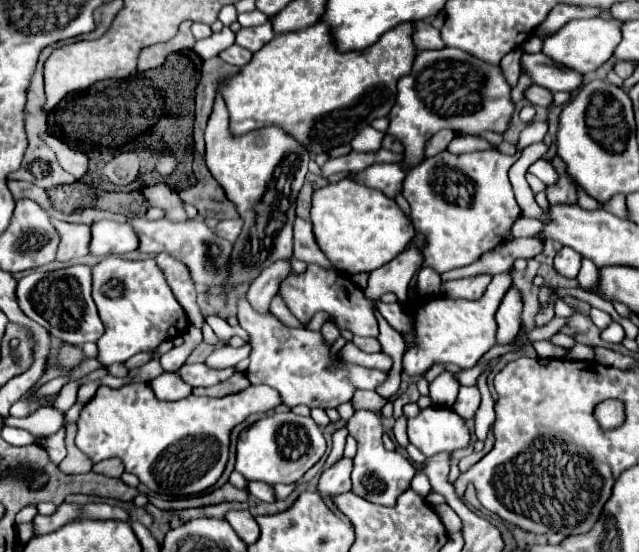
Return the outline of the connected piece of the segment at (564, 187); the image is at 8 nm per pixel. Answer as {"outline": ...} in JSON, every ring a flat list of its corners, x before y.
{"outline":[[557,154,549,162,553,164,553,168,559,174,557,184,545,188,545,194,547,194,549,204,577,204,577,188,575,188,575,184,571,182,571,178,567,174,565,162]]}

